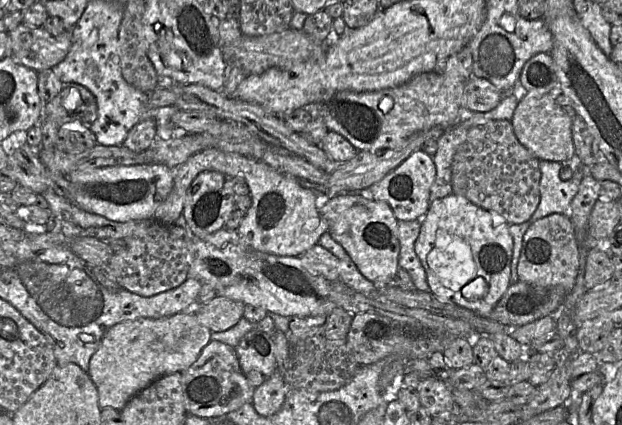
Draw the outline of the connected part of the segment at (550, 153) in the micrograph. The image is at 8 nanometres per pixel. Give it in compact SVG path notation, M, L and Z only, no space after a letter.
M528 92L514 112L511 124L519 142L539 160L565 162L575 155L572 118L556 102L555 93Z

